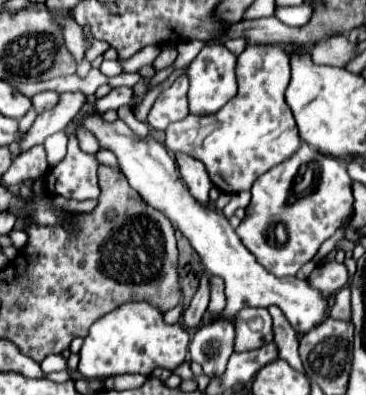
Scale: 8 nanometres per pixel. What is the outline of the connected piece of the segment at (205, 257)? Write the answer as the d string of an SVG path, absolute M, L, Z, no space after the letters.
M90 116L82 122L82 126L90 128L96 134L102 148L116 154L124 176L128 178L130 186L142 196L142 200L152 208L164 212L164 216L174 224L174 228L178 228L184 234L190 246L198 252L204 270L214 276L220 276L226 282L228 306L224 308L222 318L230 320L236 312L240 312L240 308L246 308L246 306L254 306L254 308L278 306L288 318L288 322L292 324L292 328L298 334L304 334L314 326L322 324L324 318L330 316L328 298L320 290L312 288L308 280L300 280L296 276L276 278L264 268L260 268L260 264L254 260L254 256L246 250L246 246L236 236L228 218L218 210L202 206L188 192L186 184L180 180L174 158L168 154L168 150L160 142L156 142L152 136L138 138L122 120L108 124L100 116Z

